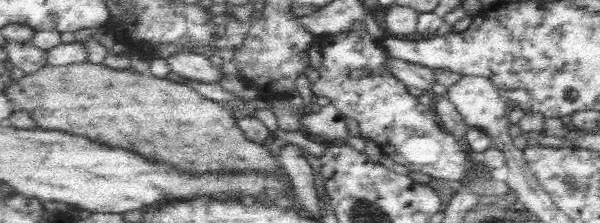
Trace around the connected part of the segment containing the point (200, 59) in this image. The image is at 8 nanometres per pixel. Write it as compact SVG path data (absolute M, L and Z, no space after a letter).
M179 53L166 58L170 71L204 84L219 84L225 79L225 73L220 68L213 67L210 59L194 53Z

